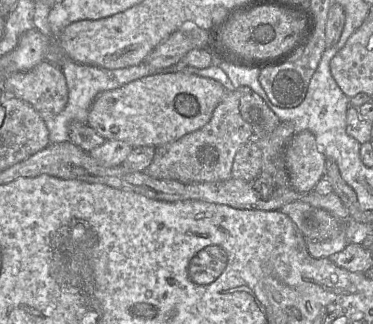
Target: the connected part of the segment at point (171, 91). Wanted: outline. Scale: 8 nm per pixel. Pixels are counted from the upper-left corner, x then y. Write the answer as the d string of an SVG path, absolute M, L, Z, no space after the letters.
M159 72L129 82L119 88L99 93L93 100L86 125L105 140L118 140L132 148L158 147L200 129L210 120L226 89L216 80L187 72Z

